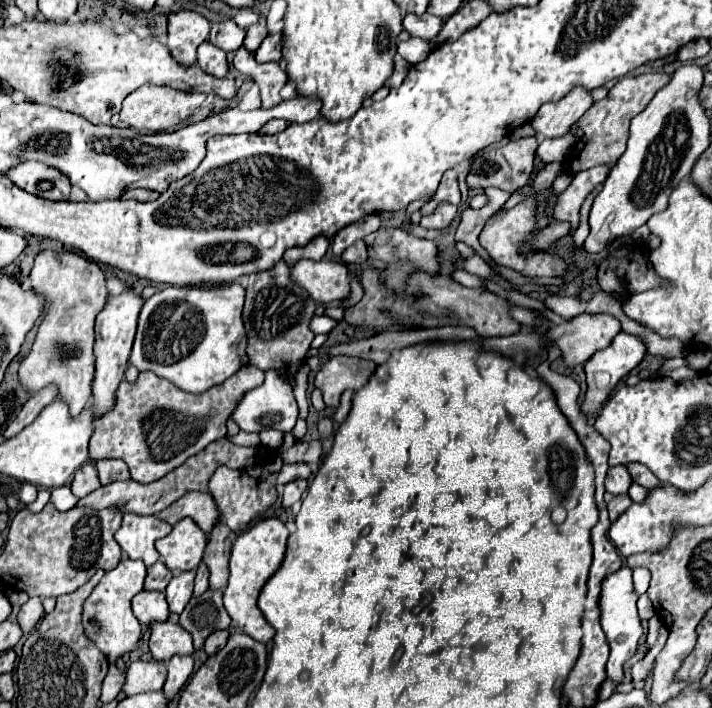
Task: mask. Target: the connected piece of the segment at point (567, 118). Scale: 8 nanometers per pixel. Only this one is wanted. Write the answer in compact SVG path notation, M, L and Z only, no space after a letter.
M575 88L559 102L543 104L531 126L541 138L557 138L571 130L571 126L593 106L591 92L587 88Z

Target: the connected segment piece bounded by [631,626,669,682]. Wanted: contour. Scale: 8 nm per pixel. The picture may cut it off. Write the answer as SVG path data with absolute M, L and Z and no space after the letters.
M661 626L659 632L656 644L651 647L643 660L639 660L639 662L635 662L635 664L631 666L631 678L633 678L633 682L641 682L641 680L645 680L645 678L649 676L649 670L651 670L651 666L654 665L655 657L664 647L669 635L669 631L665 626Z

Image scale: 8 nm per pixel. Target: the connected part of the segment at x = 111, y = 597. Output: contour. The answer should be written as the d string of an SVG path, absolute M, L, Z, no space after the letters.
M123 558L117 568L105 572L105 576L85 602L83 610L85 632L97 644L97 648L109 658L109 662L115 662L119 656L131 652L141 638L141 624L131 612L131 598L143 590L145 574L147 568L141 560Z

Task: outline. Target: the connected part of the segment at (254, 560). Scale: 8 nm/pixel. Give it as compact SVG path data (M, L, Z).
M277 518L259 520L249 530L241 532L235 546L232 547L229 558L229 579L226 589L223 591L223 603L225 610L229 612L231 620L239 626L241 632L253 636L259 642L269 642L275 636L275 628L265 620L263 612L257 606L257 598L265 582L279 570L285 550L287 550L287 528Z

